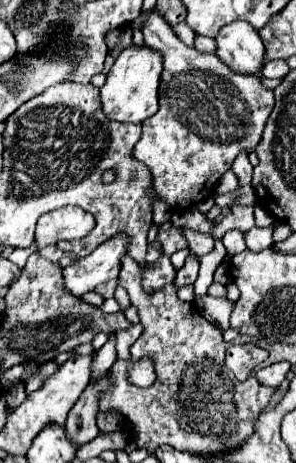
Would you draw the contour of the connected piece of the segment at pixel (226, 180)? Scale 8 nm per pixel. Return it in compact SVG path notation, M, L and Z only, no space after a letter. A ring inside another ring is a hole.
M228 170L228 172L220 178L220 182L218 182L218 186L216 186L216 192L232 192L234 188L238 188L238 178L234 176L232 170Z

